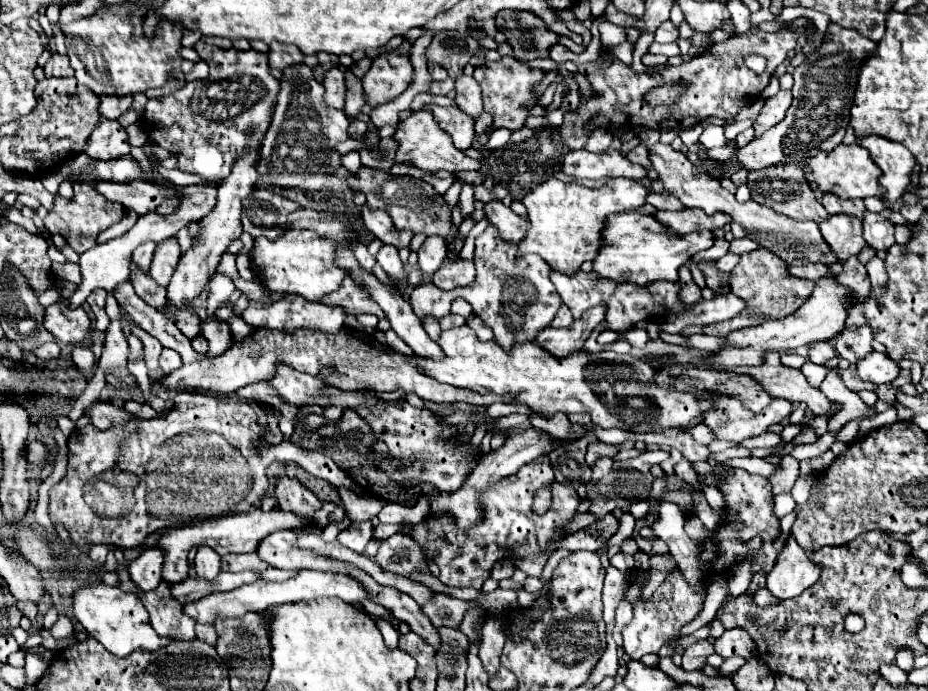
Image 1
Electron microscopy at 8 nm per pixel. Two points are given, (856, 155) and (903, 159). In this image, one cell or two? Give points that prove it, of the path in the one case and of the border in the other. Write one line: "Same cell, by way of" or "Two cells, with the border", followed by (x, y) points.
Two cells, with the border (858, 143), (869, 151), (873, 162), (881, 169), (880, 185), (882, 189), (886, 190), (882, 197)

